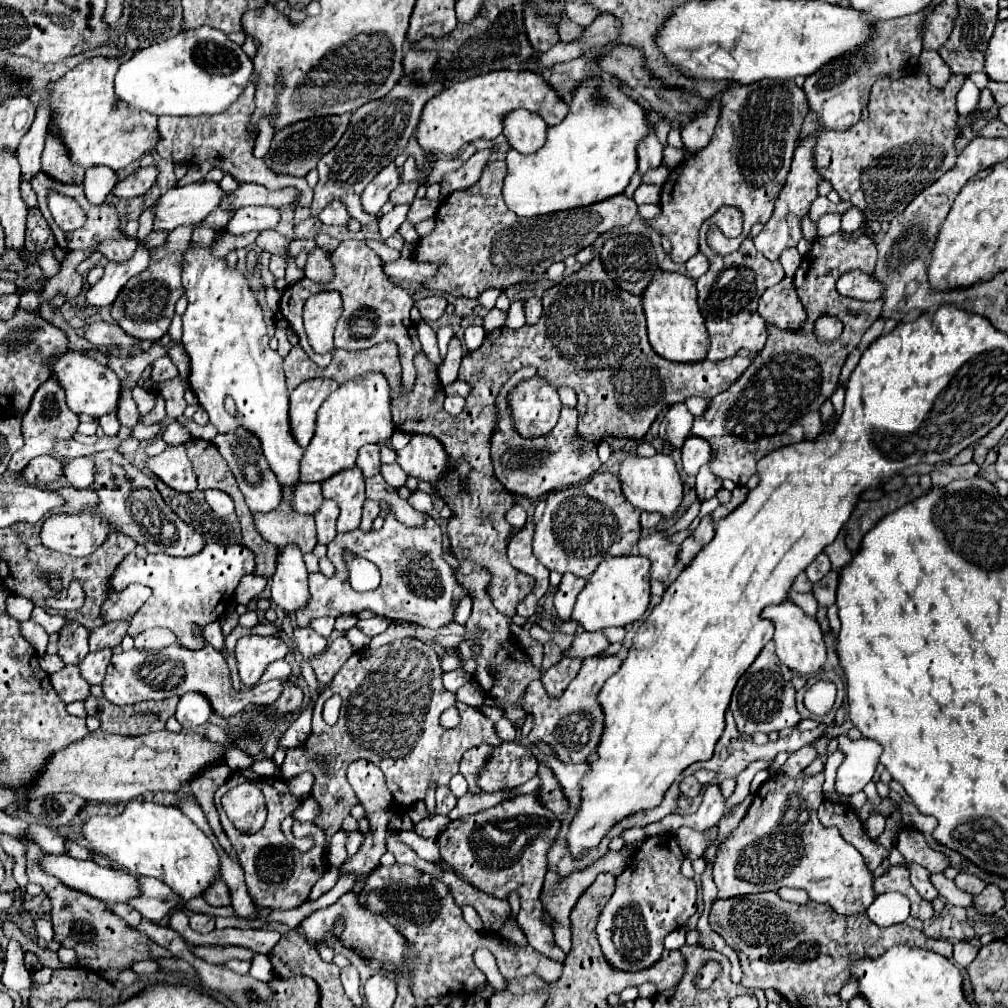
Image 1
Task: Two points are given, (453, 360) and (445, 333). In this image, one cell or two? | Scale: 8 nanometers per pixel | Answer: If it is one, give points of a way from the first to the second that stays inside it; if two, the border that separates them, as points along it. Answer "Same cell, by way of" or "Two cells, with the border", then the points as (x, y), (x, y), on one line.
Two cells, with the border (443, 360), (446, 358), (449, 342), (451, 341), (451, 338), (453, 338), (454, 335)

